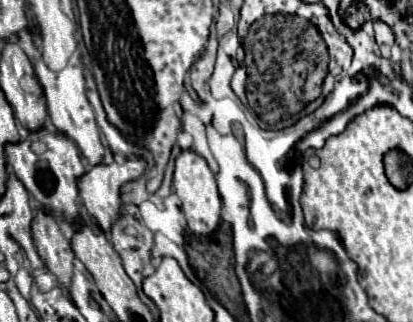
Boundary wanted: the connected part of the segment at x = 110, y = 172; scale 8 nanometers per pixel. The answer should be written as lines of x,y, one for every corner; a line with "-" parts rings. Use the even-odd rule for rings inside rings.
143,159
137,161
123,161
123,163
111,163
111,165
95,165
91,167
79,181
79,197
81,197
81,205
83,209
93,215
99,223
99,227
109,235
109,229
113,227
113,221
119,219
121,211
123,211
123,201
121,201
121,187
125,183
131,183
135,179
139,179
147,169
147,163

